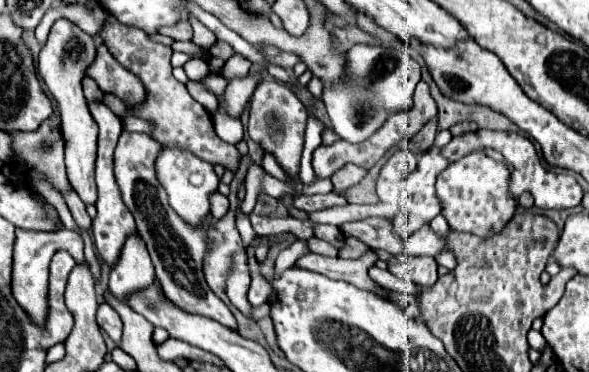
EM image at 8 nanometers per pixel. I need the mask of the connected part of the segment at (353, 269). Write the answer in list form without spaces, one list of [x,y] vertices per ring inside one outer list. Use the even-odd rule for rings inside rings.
[[[369,250],[365,256],[361,256],[357,260],[343,260],[339,256],[329,258],[329,256],[321,256],[321,254],[315,254],[315,252],[307,252],[295,262],[295,266],[325,274],[333,280],[345,280],[345,282],[349,282],[357,288],[373,290],[375,294],[385,296],[385,292],[379,290],[379,286],[367,276],[367,270],[369,270],[369,266],[375,264],[375,260],[377,260],[375,250]]]

